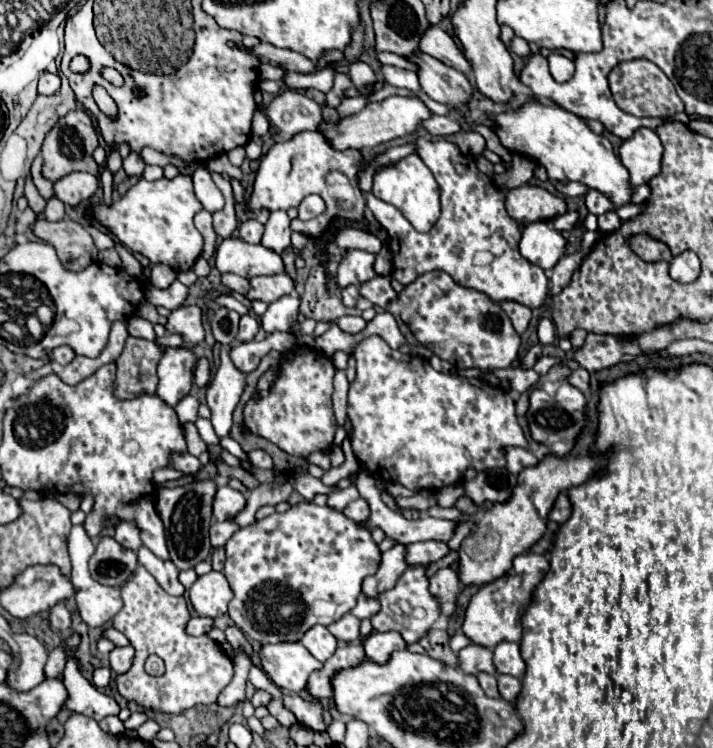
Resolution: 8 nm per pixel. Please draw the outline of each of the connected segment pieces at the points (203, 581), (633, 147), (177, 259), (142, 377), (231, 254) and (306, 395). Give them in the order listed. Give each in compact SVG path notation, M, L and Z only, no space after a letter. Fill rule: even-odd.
M210 570L208 574L200 576L192 588L188 590L190 600L194 604L194 610L200 616L222 616L226 612L228 602L232 600L232 590L228 586L228 580L222 572Z
M640 128L620 146L620 160L630 172L632 186L648 184L650 178L660 174L662 142L654 130Z
M182 174L174 180L160 178L154 182L140 178L138 184L112 206L92 206L92 214L98 218L98 222L104 224L126 248L144 254L152 264L172 266L176 272L190 270L202 252L204 240L192 222L194 214L200 210L202 204L194 196L192 178Z
M128 338L124 352L116 360L116 398L136 398L140 394L154 394L158 376L156 366L160 362L160 350L154 342L142 338Z
M226 238L216 248L216 268L244 278L274 276L284 272L282 256L262 244L248 244L240 238Z
M300 346L294 352L288 352L282 362L282 372L274 380L268 398L250 400L244 408L246 426L274 442L280 450L290 456L308 458L312 452L326 452L334 442L336 420L332 412L332 378L334 364L328 356L316 352L314 348Z

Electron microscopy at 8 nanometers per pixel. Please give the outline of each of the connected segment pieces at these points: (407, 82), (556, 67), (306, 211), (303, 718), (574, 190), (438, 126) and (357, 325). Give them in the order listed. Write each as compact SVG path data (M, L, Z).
M382 66L382 72L384 81L396 88L406 88L414 93L421 89L417 74L413 71L396 66Z
M552 52L550 56L548 56L548 62L550 62L550 72L552 72L552 76L554 78L570 78L572 74L574 74L574 62L572 60L568 60L568 58L564 58L562 54L556 54L556 52Z
M316 194L306 196L300 204L298 204L298 218L300 220L310 220L314 216L318 216L320 212L324 212L324 200Z
M284 694L282 700L284 700L284 708L288 708L296 716L296 722L300 726L310 728L314 732L324 732L326 730L326 724L322 720L324 708L318 700L306 698L306 696L302 698L298 694Z
M556 182L554 183L554 186L560 193L572 197L585 195L589 190L587 186L584 186L584 184L580 184L579 182L570 182L568 184Z
M430 116L424 124L422 124L432 136L452 136L452 134L458 134L462 130L462 126L448 118L448 116Z
M344 316L338 320L338 326L342 332L348 332L348 334L358 334L364 330L366 326L366 320L360 318L360 316Z

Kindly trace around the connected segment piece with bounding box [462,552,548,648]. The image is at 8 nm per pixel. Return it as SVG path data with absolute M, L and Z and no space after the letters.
M520 554L512 560L512 568L478 588L478 592L472 596L468 608L466 608L466 618L462 624L464 634L474 642L474 644L484 644L486 648L494 648L496 644L508 640L508 642L520 642L522 638L522 612L532 600L532 590L536 584L542 580L544 570L548 570L548 560L542 554Z

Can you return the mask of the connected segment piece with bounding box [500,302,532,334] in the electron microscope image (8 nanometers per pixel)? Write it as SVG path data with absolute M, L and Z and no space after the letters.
M502 302L500 306L502 306L502 310L506 312L506 316L510 318L514 330L516 330L518 334L522 334L522 332L528 328L532 310L526 308L526 306L522 306L522 304L516 304L516 302Z

